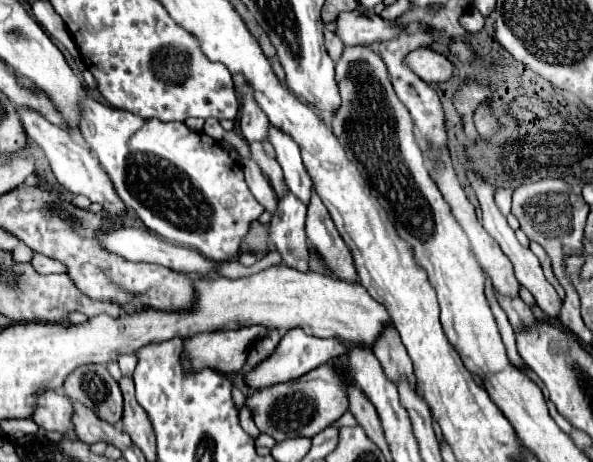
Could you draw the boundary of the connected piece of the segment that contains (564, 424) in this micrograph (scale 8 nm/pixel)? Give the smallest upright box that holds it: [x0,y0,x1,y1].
[547,401,575,435]

